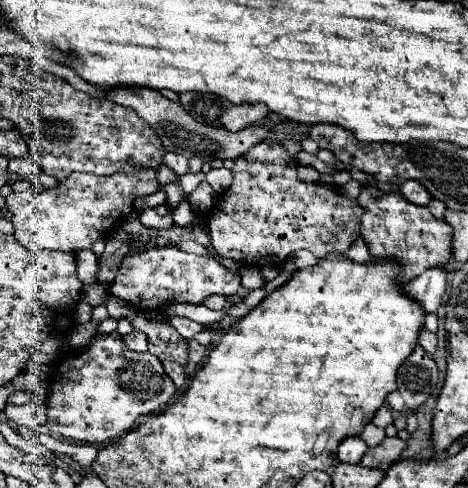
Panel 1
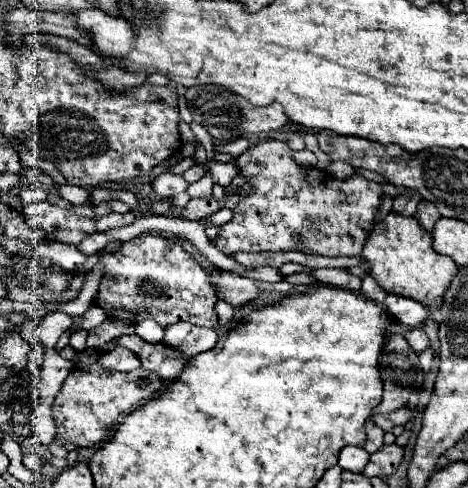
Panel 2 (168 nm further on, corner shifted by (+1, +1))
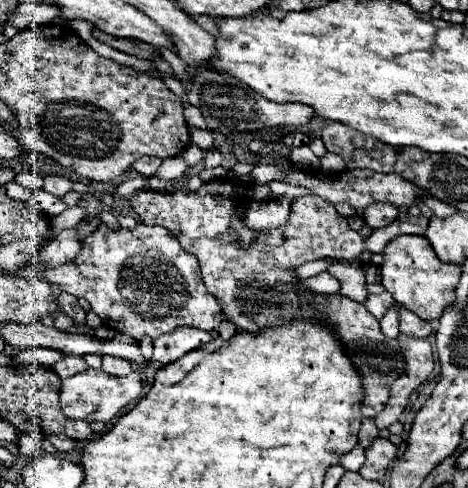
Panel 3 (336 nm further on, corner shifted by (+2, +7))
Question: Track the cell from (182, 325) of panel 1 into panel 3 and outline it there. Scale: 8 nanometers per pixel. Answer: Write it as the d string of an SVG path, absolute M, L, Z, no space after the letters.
M178 328L170 336L160 336L154 340L154 360L162 366L182 358L184 354L198 350L206 342L212 340L210 332L202 332L198 328Z

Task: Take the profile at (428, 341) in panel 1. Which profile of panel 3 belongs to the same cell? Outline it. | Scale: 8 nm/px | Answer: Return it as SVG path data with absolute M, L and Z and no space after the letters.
M400 308L398 316L400 316L400 332L402 334L414 336L414 338L428 338L432 334L430 322L424 322L422 318L418 318L412 312L408 312L406 308Z

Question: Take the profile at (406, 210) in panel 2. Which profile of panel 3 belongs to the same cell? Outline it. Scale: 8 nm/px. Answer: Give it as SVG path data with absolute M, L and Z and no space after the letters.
M370 204L364 208L364 224L368 224L372 230L388 226L396 218L398 208L394 208L392 204Z

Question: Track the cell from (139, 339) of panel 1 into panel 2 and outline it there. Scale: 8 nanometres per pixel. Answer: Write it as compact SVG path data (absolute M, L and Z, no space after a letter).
M117 346L115 350L101 354L99 364L107 366L109 370L123 370L123 372L127 372L127 370L135 370L135 368L141 366L139 356L133 354L133 352L127 350L127 348L123 348L123 346Z

